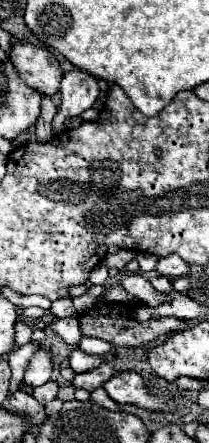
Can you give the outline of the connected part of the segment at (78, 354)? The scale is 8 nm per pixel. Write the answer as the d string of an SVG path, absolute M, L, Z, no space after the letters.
M79 347L73 349L71 357L69 357L69 365L75 373L87 373L91 369L97 369L101 363L105 361L105 357L93 357L93 355L87 355L83 353Z

